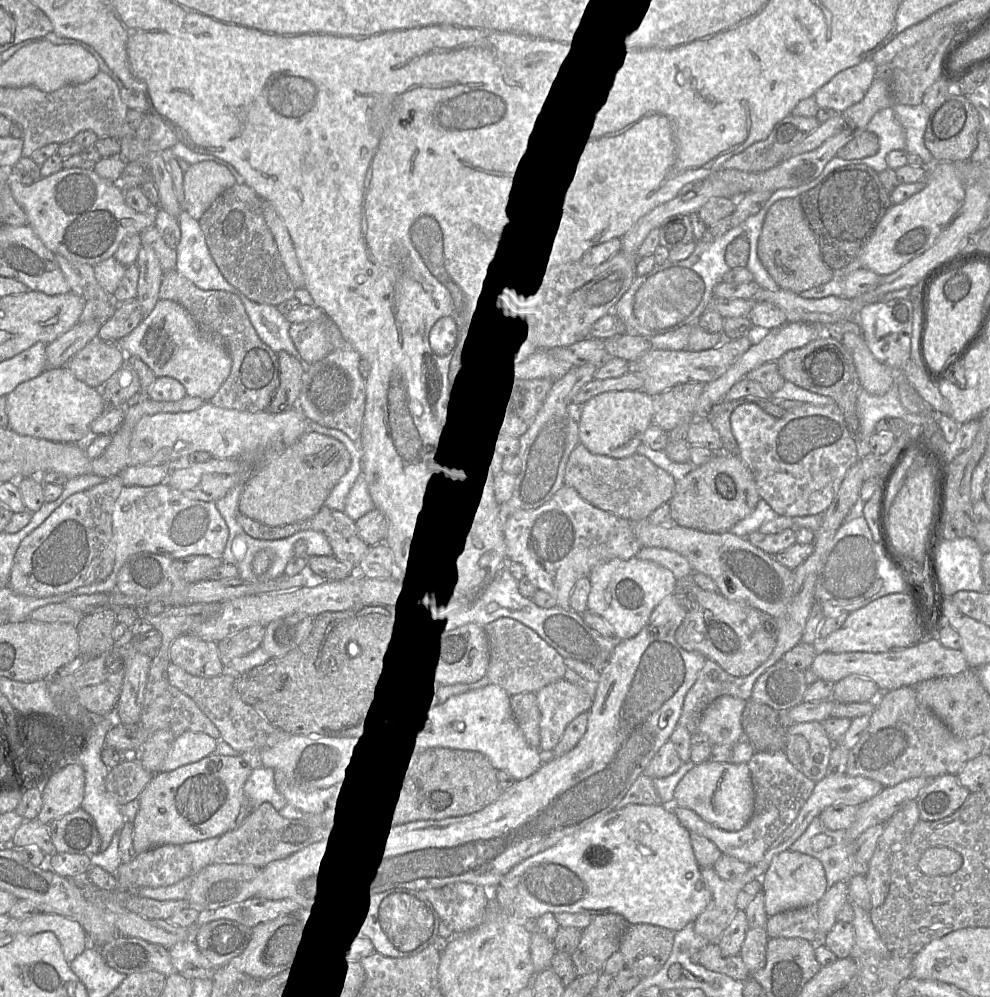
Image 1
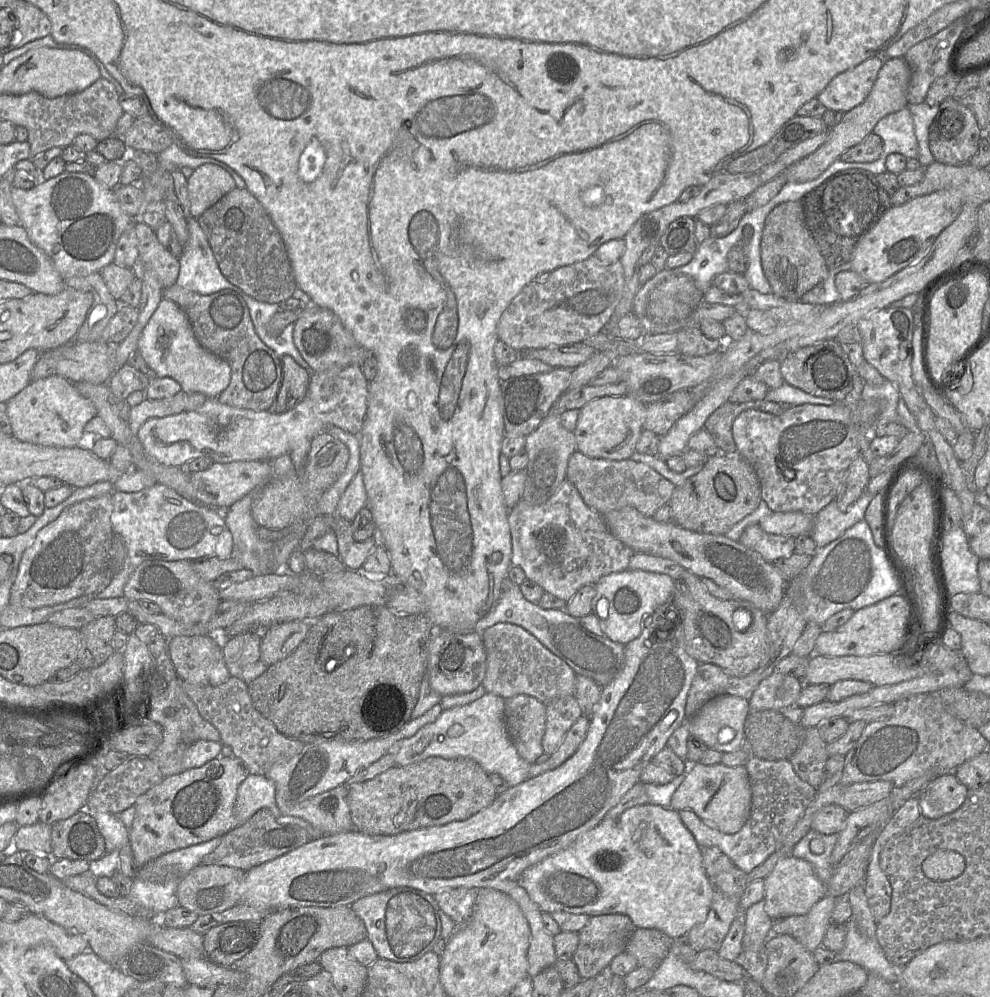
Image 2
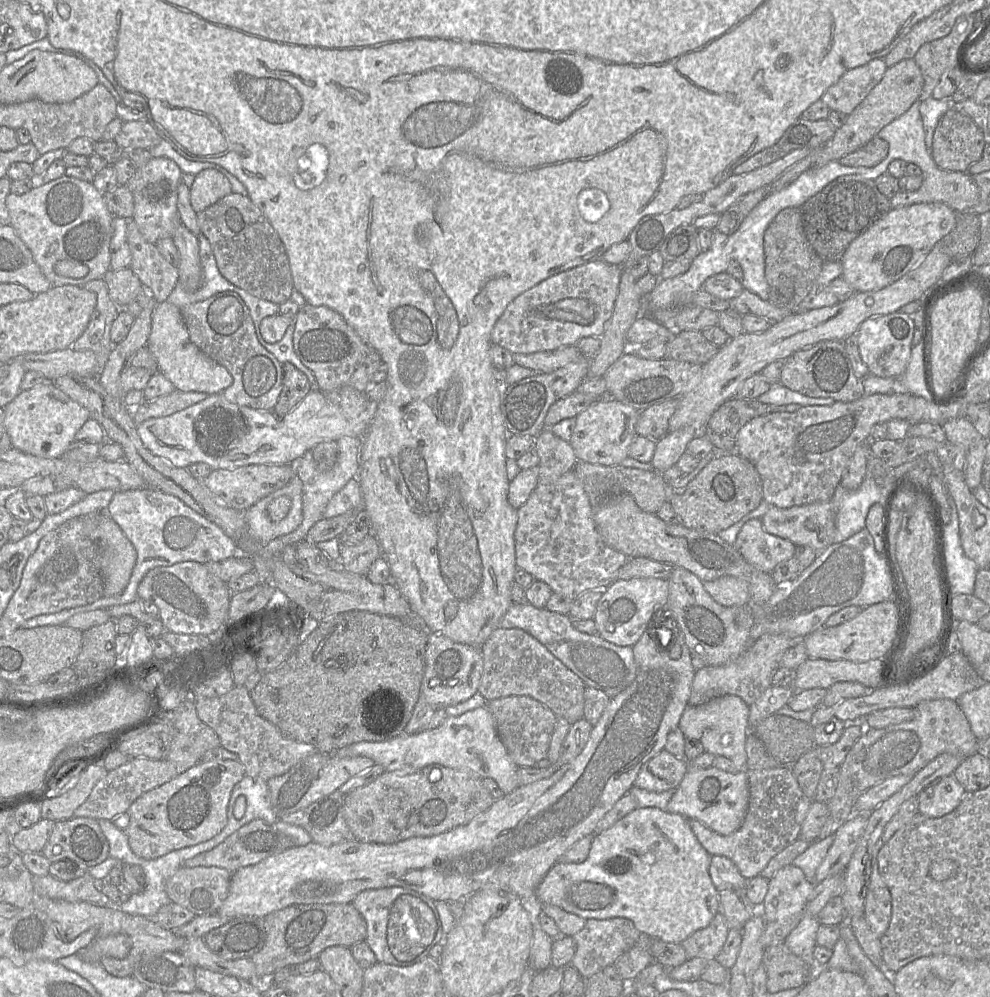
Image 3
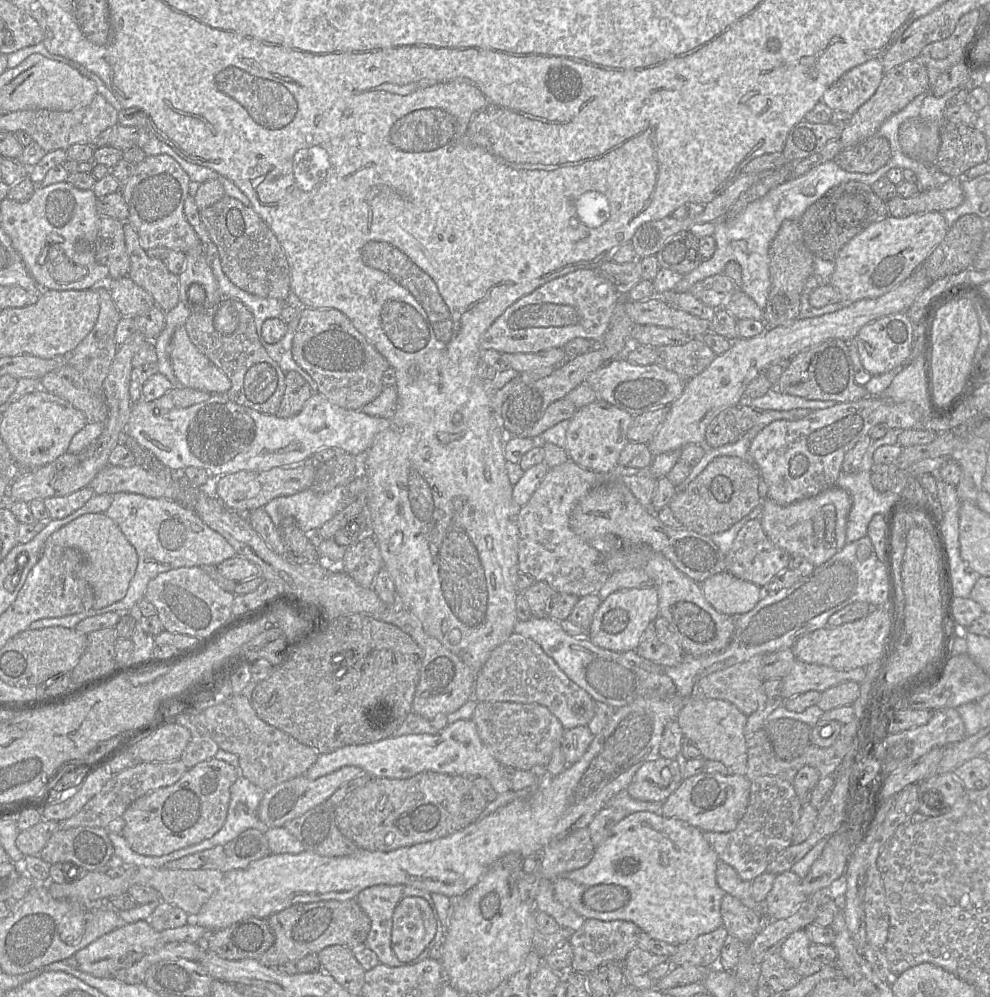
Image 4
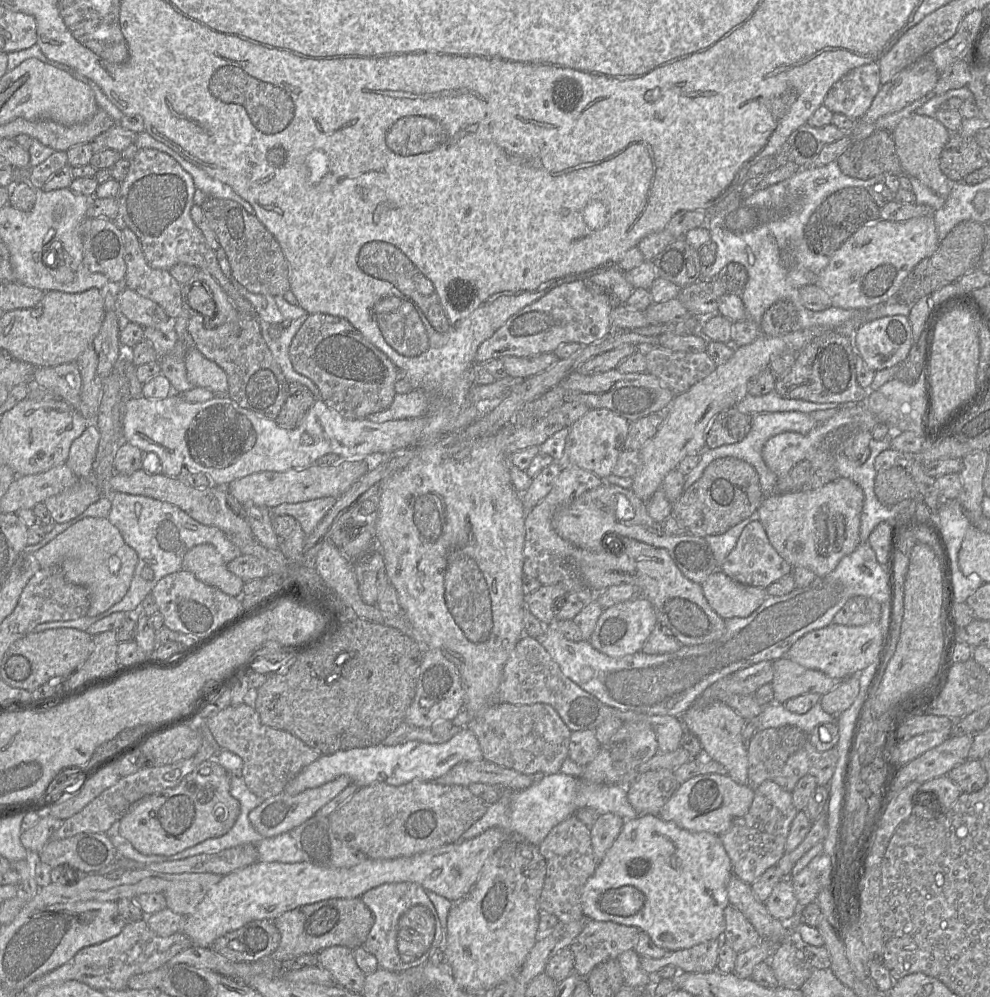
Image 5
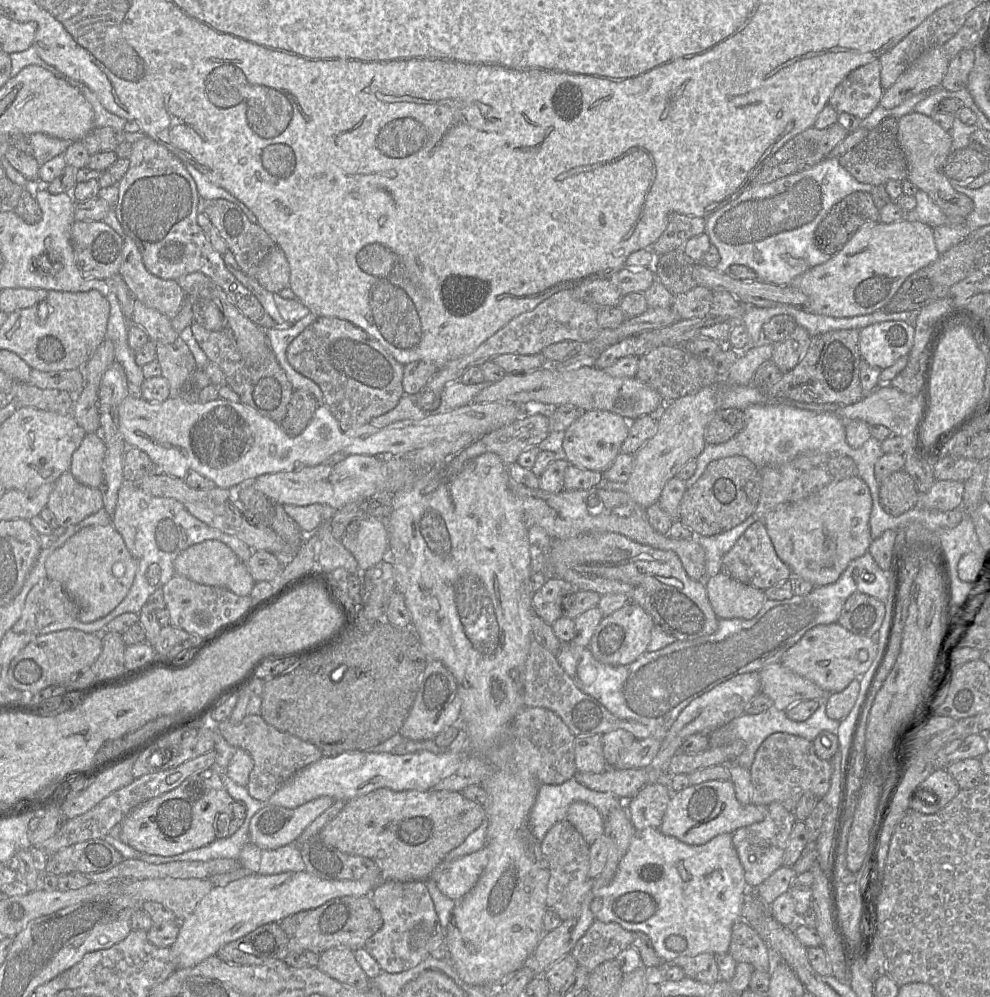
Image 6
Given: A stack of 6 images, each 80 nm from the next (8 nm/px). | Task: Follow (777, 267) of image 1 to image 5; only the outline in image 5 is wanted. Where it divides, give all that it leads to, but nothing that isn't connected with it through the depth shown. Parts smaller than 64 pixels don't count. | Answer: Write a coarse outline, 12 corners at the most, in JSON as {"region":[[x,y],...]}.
{"region":[[785,300],[763,314],[761,335],[784,336],[798,327],[797,311]]}

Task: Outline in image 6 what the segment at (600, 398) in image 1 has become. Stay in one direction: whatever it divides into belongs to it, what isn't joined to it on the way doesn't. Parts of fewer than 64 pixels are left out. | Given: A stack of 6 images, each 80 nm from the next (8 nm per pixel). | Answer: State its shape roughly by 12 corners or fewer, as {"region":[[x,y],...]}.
{"region":[[582,411],[561,456],[603,473],[629,433],[624,417]]}

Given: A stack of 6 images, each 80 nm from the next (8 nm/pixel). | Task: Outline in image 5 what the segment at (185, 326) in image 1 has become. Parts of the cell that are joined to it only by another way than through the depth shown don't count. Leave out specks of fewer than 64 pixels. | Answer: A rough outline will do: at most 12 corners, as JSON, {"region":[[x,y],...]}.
{"region":[[195,346],[187,348],[187,379],[227,395],[226,373]]}

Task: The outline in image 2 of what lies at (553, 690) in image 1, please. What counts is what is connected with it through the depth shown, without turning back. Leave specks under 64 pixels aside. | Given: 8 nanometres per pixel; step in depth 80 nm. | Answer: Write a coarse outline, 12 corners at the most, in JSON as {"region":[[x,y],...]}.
{"region":[[575,695],[546,704],[542,747],[551,755],[582,715]]}

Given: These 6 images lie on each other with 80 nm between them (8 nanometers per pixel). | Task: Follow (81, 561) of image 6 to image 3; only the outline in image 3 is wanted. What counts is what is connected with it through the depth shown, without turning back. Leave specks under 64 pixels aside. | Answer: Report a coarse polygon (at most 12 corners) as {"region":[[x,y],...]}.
{"region":[[93,512],[104,596],[123,592],[137,552],[107,512]]}

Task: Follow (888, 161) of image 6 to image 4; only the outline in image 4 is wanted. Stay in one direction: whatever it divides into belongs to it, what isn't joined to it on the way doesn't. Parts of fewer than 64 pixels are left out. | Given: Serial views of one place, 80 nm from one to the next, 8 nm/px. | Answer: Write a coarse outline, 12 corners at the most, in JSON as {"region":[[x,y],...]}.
{"region":[[872,136],[842,149],[834,160],[848,172],[884,166],[889,141]]}

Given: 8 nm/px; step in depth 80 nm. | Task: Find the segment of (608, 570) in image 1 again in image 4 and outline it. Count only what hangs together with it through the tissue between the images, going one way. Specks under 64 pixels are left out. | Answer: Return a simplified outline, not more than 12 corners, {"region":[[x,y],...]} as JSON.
{"region":[[655,587],[622,589],[589,627],[596,646],[636,650],[658,616]]}

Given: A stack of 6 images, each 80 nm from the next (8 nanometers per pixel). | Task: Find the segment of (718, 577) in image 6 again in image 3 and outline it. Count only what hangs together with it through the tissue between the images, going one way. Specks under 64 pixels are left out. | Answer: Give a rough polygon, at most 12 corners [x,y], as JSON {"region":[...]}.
{"region":[[731,576],[703,582],[718,604],[750,602],[748,583]]}

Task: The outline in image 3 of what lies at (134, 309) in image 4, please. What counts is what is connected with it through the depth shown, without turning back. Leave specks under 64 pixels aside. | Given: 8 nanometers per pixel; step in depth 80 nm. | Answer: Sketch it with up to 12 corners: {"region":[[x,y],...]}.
{"region":[[129,268],[103,277],[111,300],[125,307],[145,288]]}

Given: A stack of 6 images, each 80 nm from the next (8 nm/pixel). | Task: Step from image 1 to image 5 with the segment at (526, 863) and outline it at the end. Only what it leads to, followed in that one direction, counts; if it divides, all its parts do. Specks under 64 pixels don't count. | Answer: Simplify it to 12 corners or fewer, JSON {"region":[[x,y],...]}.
{"region":[[623,823],[583,886],[586,920],[669,952],[723,938],[718,835]]}

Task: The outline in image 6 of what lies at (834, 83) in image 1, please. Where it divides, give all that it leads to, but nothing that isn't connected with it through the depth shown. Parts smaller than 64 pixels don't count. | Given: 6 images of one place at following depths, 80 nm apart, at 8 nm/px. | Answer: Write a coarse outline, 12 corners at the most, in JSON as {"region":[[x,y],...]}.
{"region":[[879,60],[855,69],[828,104],[863,120],[884,92]]}

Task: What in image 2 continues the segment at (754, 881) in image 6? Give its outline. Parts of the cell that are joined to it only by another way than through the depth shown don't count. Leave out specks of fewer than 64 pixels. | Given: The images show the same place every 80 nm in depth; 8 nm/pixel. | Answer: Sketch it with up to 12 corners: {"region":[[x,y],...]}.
{"region":[[789,760],[746,762],[751,810],[725,834],[678,811],[700,848],[749,874],[802,818],[817,789]]}

